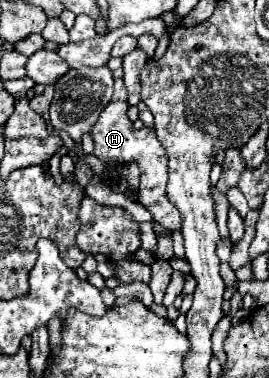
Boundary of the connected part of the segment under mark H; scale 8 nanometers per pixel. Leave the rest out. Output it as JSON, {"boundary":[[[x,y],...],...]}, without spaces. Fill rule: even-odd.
{"boundary":[[[116,78],[114,82],[114,96],[108,102],[108,106],[100,112],[98,122],[92,126],[90,136],[94,140],[94,156],[98,156],[104,162],[136,162],[140,168],[140,190],[138,190],[138,202],[150,210],[152,218],[160,222],[168,230],[180,230],[182,228],[182,216],[174,208],[174,204],[166,196],[166,184],[168,184],[168,154],[164,152],[162,144],[156,138],[156,132],[150,128],[136,130],[126,114],[128,110],[128,90],[122,78]]]}

